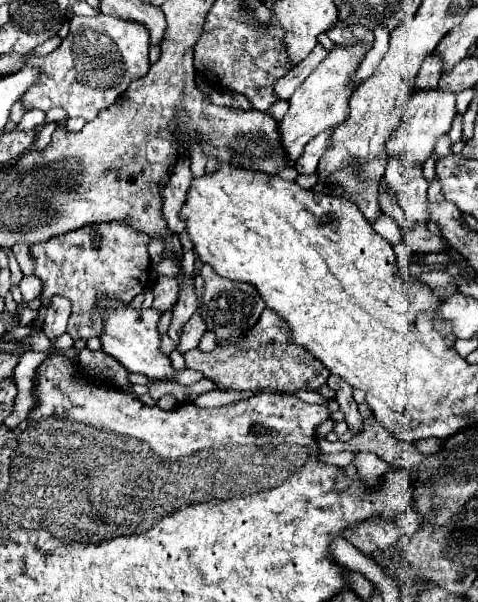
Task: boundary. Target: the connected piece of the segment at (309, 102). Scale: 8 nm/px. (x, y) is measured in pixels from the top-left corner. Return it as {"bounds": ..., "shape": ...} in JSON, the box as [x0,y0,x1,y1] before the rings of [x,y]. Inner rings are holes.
{"bounds":[279,43,367,161],"shape":[[[365,43],[355,45],[337,45],[329,51],[327,59],[303,81],[303,85],[289,99],[289,111],[279,121],[279,131],[283,137],[283,147],[287,151],[289,161],[297,161],[305,149],[305,145],[317,137],[321,131],[331,125],[341,123],[349,113],[349,97],[355,93],[357,85],[353,85],[353,75],[357,73],[361,61],[367,55]]]}

